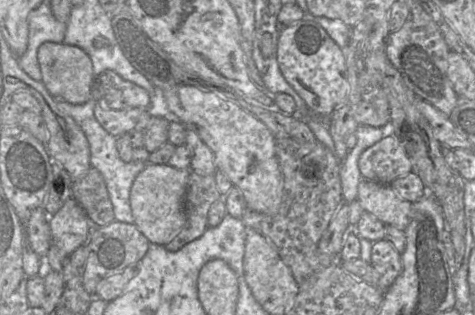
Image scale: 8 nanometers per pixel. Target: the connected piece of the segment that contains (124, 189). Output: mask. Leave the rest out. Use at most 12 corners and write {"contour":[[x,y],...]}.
{"contour":[[56,100],[88,140],[91,166],[105,182],[115,220],[134,224],[130,190],[148,162],[124,162],[83,104]]}

